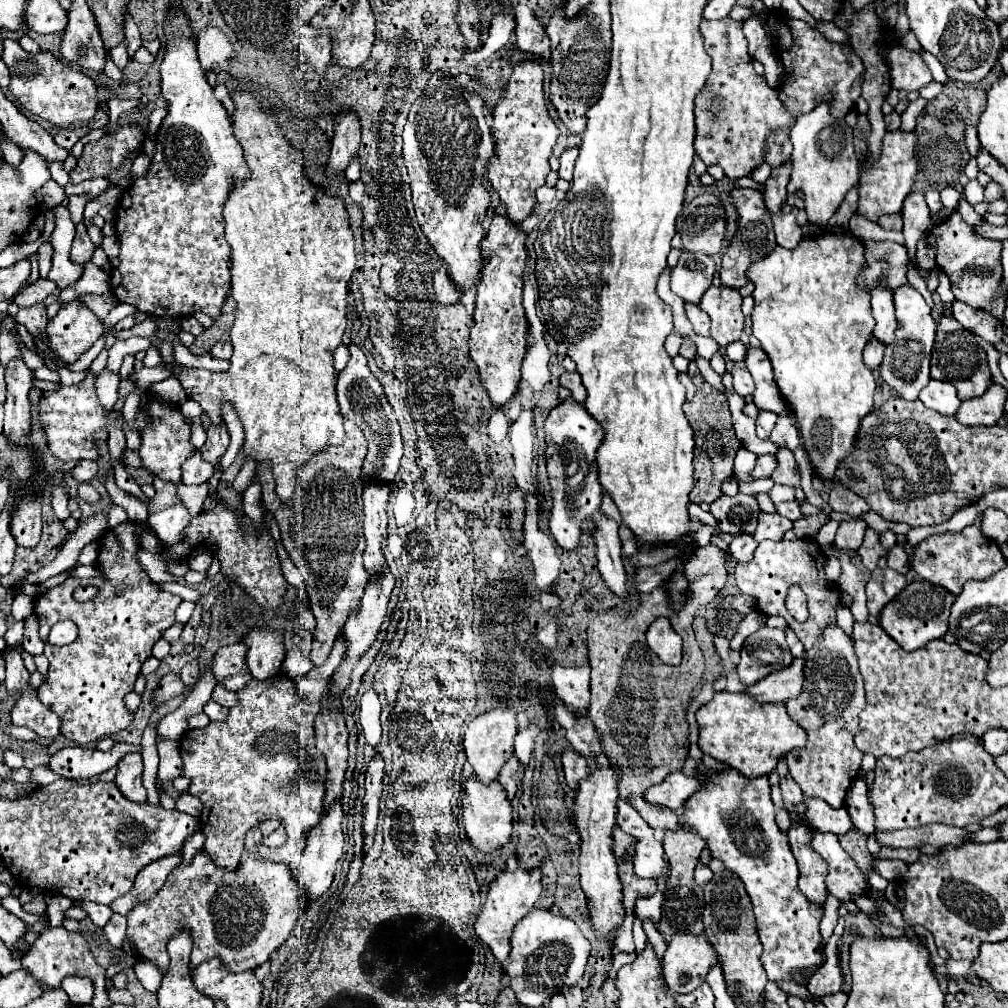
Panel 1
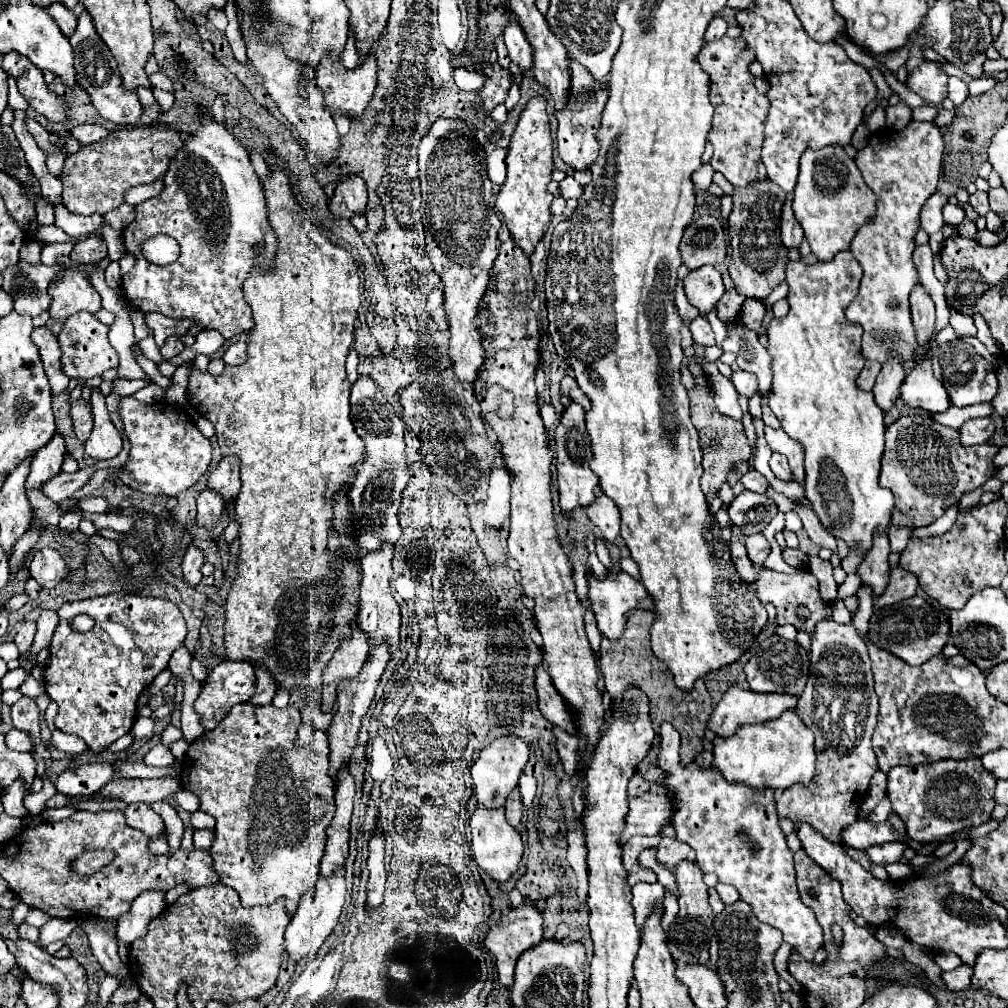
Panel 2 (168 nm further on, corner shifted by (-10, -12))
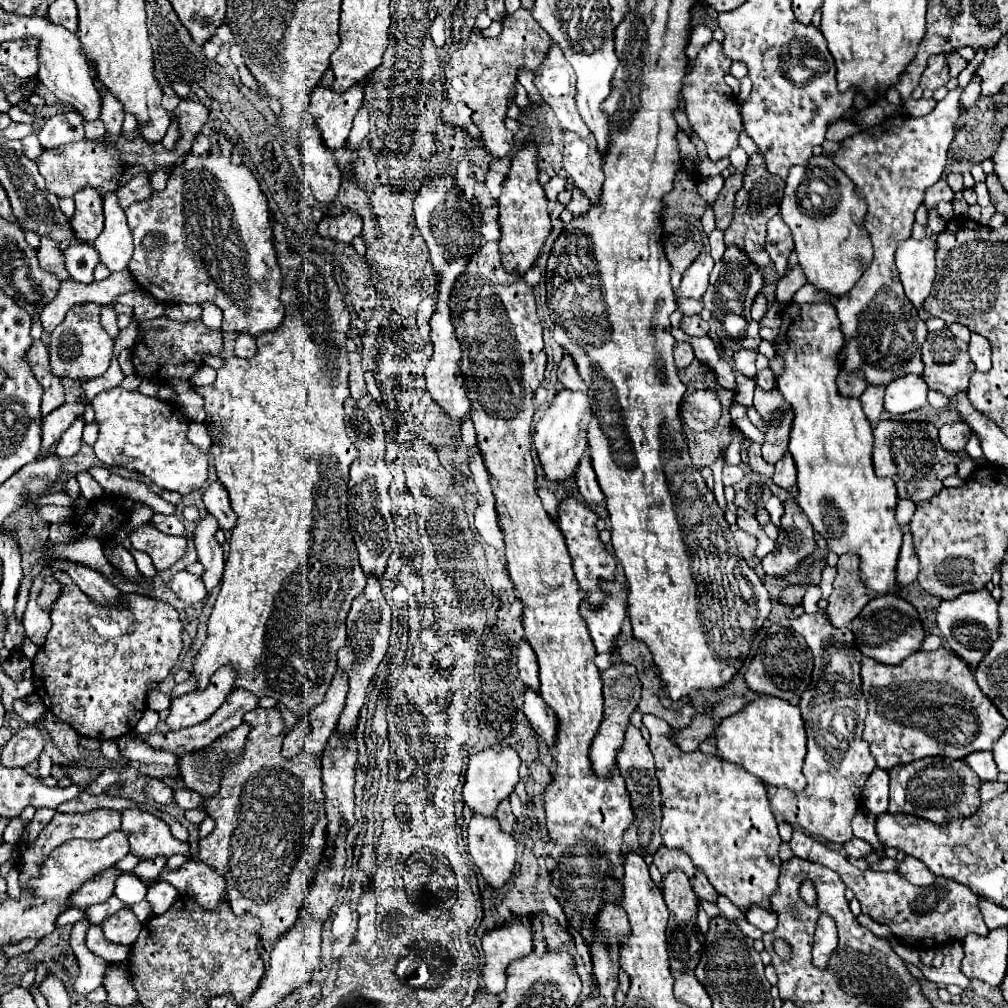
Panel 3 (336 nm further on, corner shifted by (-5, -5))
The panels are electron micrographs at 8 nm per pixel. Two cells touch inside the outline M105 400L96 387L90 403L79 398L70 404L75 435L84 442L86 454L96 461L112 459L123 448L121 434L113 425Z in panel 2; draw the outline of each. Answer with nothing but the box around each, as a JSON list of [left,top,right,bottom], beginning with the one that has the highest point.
[[84,387,123,461],[70,398,93,442]]

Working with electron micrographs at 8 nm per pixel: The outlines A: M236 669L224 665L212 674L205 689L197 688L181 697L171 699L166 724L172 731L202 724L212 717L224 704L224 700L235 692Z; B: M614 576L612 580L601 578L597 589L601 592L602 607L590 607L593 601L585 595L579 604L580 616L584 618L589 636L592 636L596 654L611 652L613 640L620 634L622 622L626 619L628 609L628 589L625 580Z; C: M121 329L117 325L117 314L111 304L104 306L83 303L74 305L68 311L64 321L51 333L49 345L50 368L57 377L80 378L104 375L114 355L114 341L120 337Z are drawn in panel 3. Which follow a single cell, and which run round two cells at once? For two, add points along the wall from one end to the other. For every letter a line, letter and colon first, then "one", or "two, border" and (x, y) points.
A: one
B: one
C: two, border (101, 306), (100, 324), (114, 340)

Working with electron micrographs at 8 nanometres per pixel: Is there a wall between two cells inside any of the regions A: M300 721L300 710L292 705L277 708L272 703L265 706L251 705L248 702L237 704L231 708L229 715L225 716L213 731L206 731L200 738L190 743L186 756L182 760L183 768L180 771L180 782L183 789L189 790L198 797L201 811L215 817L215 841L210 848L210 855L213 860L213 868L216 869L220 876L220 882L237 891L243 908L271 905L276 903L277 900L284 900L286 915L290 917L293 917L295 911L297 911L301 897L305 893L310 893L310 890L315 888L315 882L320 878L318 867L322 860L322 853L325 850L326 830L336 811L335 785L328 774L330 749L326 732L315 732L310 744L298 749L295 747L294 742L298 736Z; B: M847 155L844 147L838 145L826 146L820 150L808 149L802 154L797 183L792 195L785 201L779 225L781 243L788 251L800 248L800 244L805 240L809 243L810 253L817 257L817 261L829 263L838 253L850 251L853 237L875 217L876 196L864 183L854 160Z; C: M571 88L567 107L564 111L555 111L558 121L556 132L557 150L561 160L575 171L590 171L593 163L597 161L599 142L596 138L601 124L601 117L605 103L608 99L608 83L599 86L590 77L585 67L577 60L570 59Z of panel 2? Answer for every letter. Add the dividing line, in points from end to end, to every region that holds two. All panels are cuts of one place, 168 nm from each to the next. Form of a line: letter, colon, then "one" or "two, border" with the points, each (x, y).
A: one
B: two, border (790, 197), (793, 215), (800, 225), (805, 239)
C: one

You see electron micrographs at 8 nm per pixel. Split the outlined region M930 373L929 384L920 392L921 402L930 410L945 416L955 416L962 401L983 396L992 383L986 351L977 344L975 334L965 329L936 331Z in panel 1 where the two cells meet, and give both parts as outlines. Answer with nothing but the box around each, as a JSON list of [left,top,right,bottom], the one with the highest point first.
[[930,329,992,401],[920,379,962,416]]

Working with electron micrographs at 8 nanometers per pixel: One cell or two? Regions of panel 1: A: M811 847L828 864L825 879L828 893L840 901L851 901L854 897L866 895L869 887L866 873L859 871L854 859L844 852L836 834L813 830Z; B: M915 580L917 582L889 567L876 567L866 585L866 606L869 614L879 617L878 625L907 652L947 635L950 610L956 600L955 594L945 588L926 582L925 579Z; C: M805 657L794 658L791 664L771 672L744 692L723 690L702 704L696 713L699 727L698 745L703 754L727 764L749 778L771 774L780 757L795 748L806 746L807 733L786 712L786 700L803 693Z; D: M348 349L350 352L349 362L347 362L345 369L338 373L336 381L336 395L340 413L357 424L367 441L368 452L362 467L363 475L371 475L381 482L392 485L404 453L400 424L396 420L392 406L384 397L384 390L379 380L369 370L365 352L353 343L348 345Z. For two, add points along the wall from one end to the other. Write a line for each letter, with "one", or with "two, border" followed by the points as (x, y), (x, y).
A: one
B: two, border (909, 580), (898, 594), (881, 610), (879, 616)
C: two, border (745, 691), (759, 701), (784, 703)
D: one

